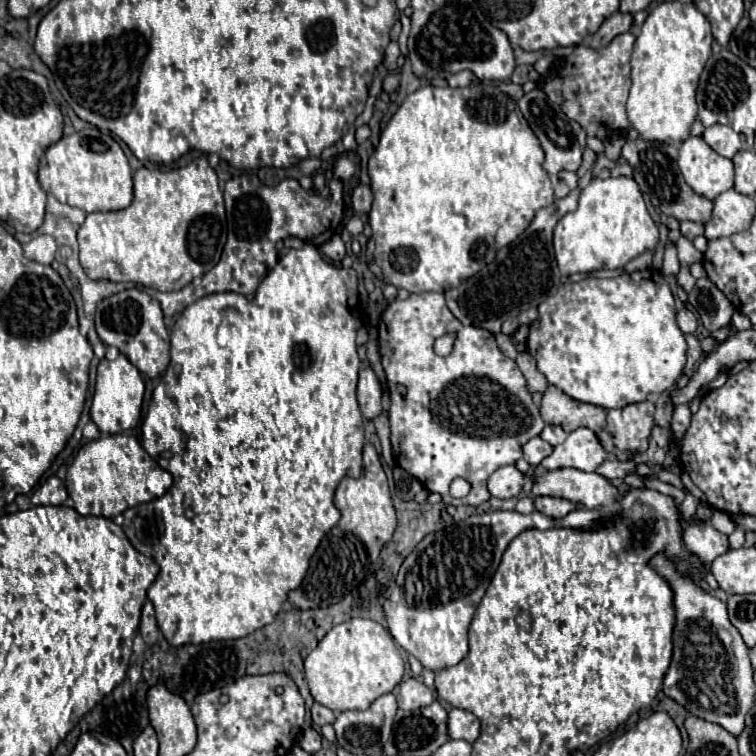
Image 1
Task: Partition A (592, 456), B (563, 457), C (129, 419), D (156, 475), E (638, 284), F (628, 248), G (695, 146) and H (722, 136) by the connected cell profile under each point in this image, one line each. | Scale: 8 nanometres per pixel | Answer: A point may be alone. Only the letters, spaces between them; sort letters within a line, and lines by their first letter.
A B
C
D
E
F
G
H

